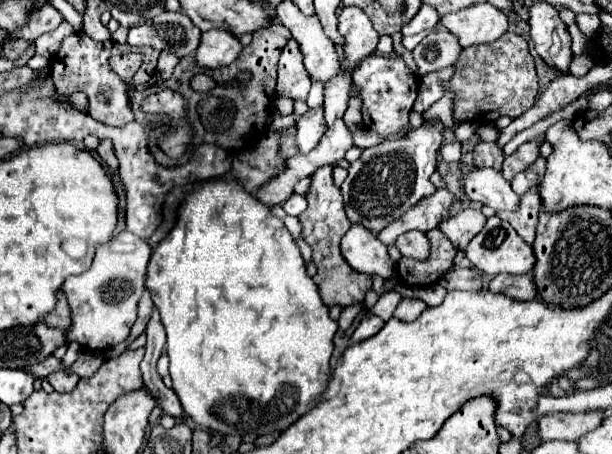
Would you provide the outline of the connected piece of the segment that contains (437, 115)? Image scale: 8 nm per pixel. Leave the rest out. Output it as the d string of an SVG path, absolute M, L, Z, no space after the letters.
M443 95L437 103L433 103L425 113L423 113L423 119L429 123L429 121L439 121L445 129L451 129L455 123L453 123L453 117L451 117L451 105L453 105L453 99L449 99L449 95Z

